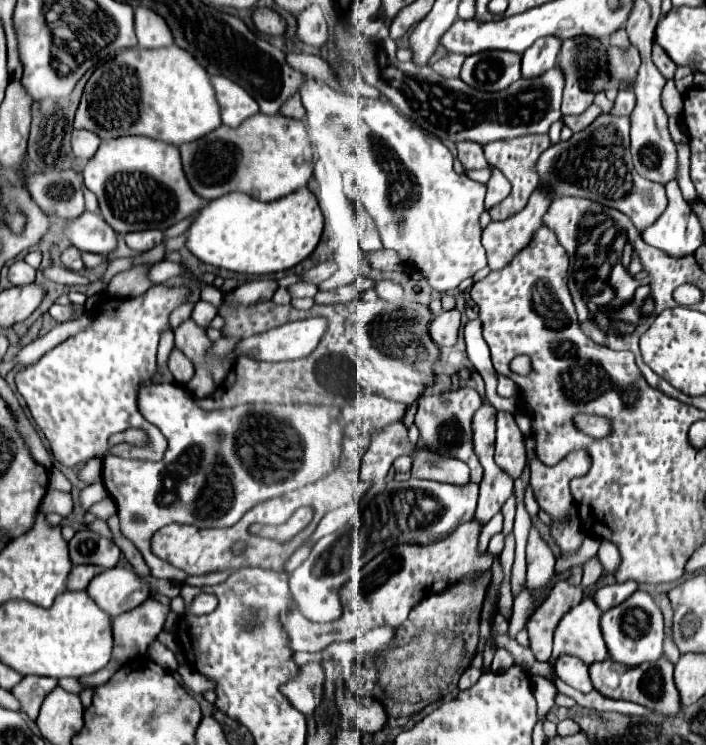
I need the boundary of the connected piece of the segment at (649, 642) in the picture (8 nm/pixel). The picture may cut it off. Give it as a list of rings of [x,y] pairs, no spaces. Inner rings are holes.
[[[637,590],[623,604],[603,612],[601,630],[603,630],[603,638],[607,642],[611,660],[623,662],[625,666],[639,666],[643,662],[653,662],[653,660],[659,660],[663,654],[663,638],[665,638],[663,614],[647,592]]]

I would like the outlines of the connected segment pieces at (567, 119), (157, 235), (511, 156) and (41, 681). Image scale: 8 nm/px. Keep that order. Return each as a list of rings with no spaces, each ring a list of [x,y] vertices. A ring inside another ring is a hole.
[[[589,106],[583,114],[579,116],[563,116],[563,122],[565,126],[569,126],[573,132],[579,132],[579,130],[585,130],[595,118],[599,118],[599,114],[603,114],[603,110],[599,106]]]
[[[143,230],[143,232],[135,232],[135,234],[125,234],[123,238],[131,250],[147,252],[163,240],[163,232],[161,230]]]
[[[529,134],[529,136],[523,136],[523,138],[497,140],[497,142],[489,142],[487,146],[483,146],[485,158],[489,158],[489,164],[499,168],[505,174],[505,178],[511,182],[511,186],[513,186],[511,194],[489,212],[493,216],[493,220],[507,220],[513,214],[517,214],[521,208],[527,206],[527,198],[531,196],[533,188],[539,186],[539,174],[535,170],[535,162],[537,162],[539,154],[543,154],[543,150],[547,150],[549,146],[551,146],[551,140],[549,140],[547,134],[545,136],[539,136],[539,134],[531,136]]]
[[[25,676],[11,692],[15,692],[15,698],[21,704],[21,712],[25,712],[31,720],[37,718],[39,708],[45,700],[45,696],[57,686],[55,678],[43,678],[43,676]]]

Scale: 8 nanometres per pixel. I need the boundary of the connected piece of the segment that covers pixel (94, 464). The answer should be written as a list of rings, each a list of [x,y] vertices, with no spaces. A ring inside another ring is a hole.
[[[101,460],[87,462],[77,474],[78,478],[85,483],[93,484],[93,482],[99,482],[101,480]]]

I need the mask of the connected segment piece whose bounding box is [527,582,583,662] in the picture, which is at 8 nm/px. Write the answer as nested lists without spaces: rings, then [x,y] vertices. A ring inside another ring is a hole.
[[[559,582],[551,590],[549,598],[539,606],[539,610],[527,622],[529,630],[529,648],[535,658],[547,662],[553,648],[553,632],[563,618],[563,614],[583,600],[583,588],[567,582]]]

